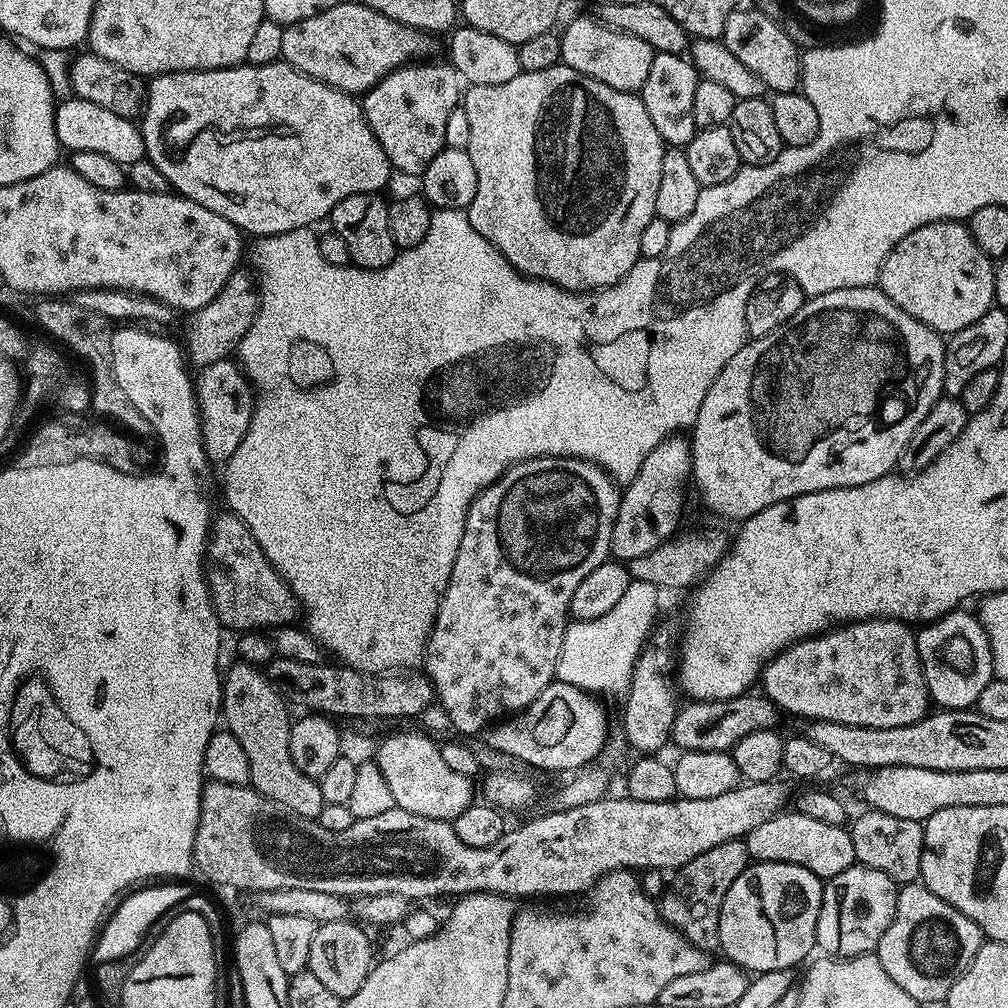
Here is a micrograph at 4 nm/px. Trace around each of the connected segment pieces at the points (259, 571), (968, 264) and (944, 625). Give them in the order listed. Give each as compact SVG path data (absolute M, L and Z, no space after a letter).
M230 510L225 511L225 516L217 515L213 519L206 553L206 575L221 625L228 627L229 624L237 630L264 630L267 624L287 625L296 620L298 601L285 577L266 558L246 522Z
M939 220L922 226L890 250L882 262L878 287L906 314L941 334L951 334L978 322L994 307L996 265L976 245L971 227L958 220Z
M949 614L925 623L921 627L924 629L916 632L916 645L931 703L941 709L971 709L978 694L994 678L992 651L986 630L979 622L954 617Z

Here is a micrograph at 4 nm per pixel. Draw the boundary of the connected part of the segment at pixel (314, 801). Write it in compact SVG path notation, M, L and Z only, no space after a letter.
M236 662L229 672L227 669L223 673L222 720L227 731L242 742L250 758L251 787L293 817L316 818L325 806L322 790L319 783L302 774L302 770L294 766L294 758L290 758L290 730L294 720L288 717L287 703L284 693L255 664Z

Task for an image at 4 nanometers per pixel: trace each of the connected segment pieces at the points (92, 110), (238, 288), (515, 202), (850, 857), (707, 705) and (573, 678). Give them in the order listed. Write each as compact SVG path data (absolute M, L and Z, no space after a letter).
M61 99L56 106L56 133L60 139L61 149L69 153L94 150L97 154L106 154L114 162L125 166L145 159L144 136L135 119L114 114L114 110L106 110L106 106L98 106L95 102L71 99Z
M237 268L217 296L185 319L188 321L184 324L182 347L193 365L203 366L229 359L239 349L246 330L250 330L260 309L260 290L257 277L251 271L248 273L246 268Z
M561 62L550 70L520 71L517 76L510 78L510 82L502 82L498 86L473 84L465 87L462 107L470 122L467 147L470 162L474 162L474 170L478 170L478 191L474 193L474 202L470 202L466 210L470 226L474 226L482 238L490 241L510 262L510 266L533 280L549 280L567 292L595 292L621 280L641 259L642 230L646 230L647 224L657 215L658 181L662 179L662 158L666 147L658 130L654 130L654 122L650 122L650 114L646 114L646 106L640 101L639 95L614 90L614 86L606 86L606 82L578 74L578 70L568 68Z
M781 810L766 822L762 822L762 826L754 826L754 830L747 834L746 843L748 855L753 861L786 862L802 866L825 882L856 863L854 842L847 827L830 826L830 822L817 822L816 819L795 810Z
M757 694L757 696L752 695L735 696L733 700L698 700L685 703L674 718L670 739L671 743L673 745L676 743L679 747L678 749L685 752L720 751L731 753L732 747L744 738L746 734L757 732L760 728L775 729L777 727L776 723L780 720L780 716L782 717L781 709L763 694Z
M631 579L625 593L609 613L599 618L569 621L556 663L556 680L559 683L578 686L590 694L604 690L610 696L620 698L626 695L630 688L635 662L655 627L654 620L658 614L660 595L662 594L659 587L653 583Z

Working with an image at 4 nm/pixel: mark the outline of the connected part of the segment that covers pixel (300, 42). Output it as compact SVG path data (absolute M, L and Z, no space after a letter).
M342 2L314 18L287 25L282 34L281 57L307 76L349 94L363 94L396 68L407 65L432 44L433 37L378 14L359 2Z

